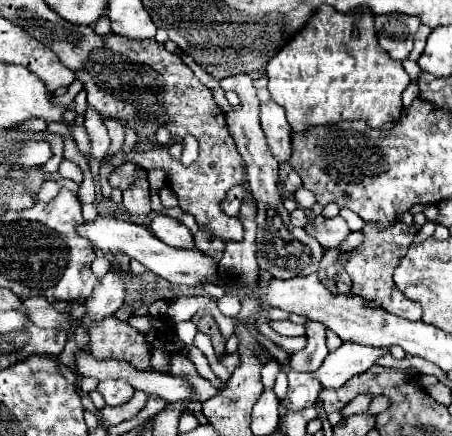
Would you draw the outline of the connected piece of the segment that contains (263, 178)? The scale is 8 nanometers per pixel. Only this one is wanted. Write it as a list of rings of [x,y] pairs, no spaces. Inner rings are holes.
[[[239,74],[239,76],[223,78],[219,84],[223,90],[233,90],[241,98],[241,109],[231,110],[227,113],[227,122],[229,122],[229,132],[245,162],[249,190],[253,192],[255,200],[259,204],[257,206],[259,268],[271,272],[271,276],[279,278],[279,280],[289,280],[295,276],[307,276],[307,274],[317,272],[319,260],[323,256],[321,244],[313,236],[307,236],[307,232],[299,226],[293,226],[293,234],[291,234],[291,230],[287,230],[291,226],[291,220],[289,220],[289,212],[281,206],[281,194],[279,194],[279,186],[277,186],[279,184],[279,162],[275,160],[275,156],[271,156],[271,150],[267,148],[267,138],[263,136],[263,130],[259,126],[259,100],[257,100],[257,94],[253,88],[253,78],[249,74]],[[285,230],[287,230],[287,234],[281,234]]]

